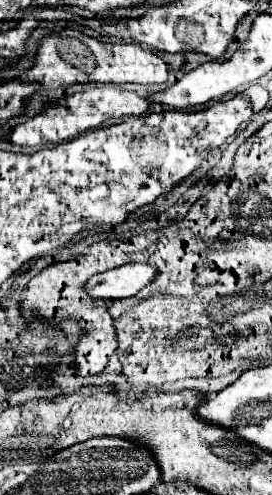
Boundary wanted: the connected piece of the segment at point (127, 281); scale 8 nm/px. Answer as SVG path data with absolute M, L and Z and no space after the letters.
M128 263L124 267L100 273L90 279L92 297L122 299L134 297L156 277L156 269L148 263Z

